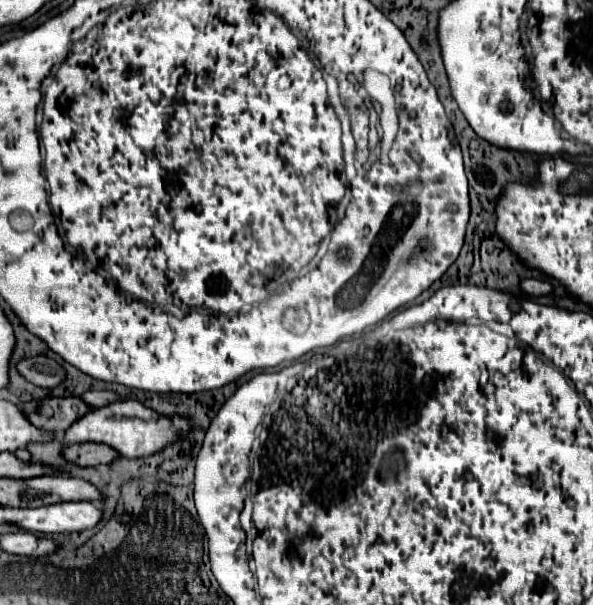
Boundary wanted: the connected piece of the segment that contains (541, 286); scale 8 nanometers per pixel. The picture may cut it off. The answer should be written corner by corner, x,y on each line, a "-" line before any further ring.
524,279
520,283
520,291
538,297
538,295
546,295
548,291
552,291
552,285
546,281
538,281
538,279

